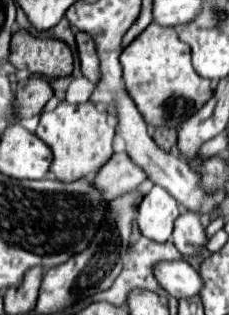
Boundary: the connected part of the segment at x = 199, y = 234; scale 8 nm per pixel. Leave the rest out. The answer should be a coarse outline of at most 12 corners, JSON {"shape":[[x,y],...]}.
{"shape":[[191,211],[175,221],[171,241],[185,257],[201,255],[207,235]]}

